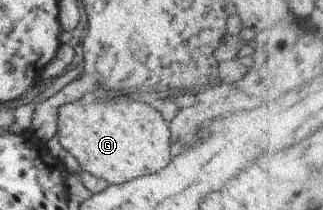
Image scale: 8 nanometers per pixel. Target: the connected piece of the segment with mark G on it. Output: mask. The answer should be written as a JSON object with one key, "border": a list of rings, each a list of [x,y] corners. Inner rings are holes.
{"border":[[[88,97],[68,103],[68,105],[62,105],[58,109],[60,145],[78,161],[82,170],[109,184],[118,185],[162,171],[172,161],[172,143],[168,125],[154,104],[132,101],[132,99],[124,99],[124,101],[118,99],[118,101],[104,103],[102,99]]]}

